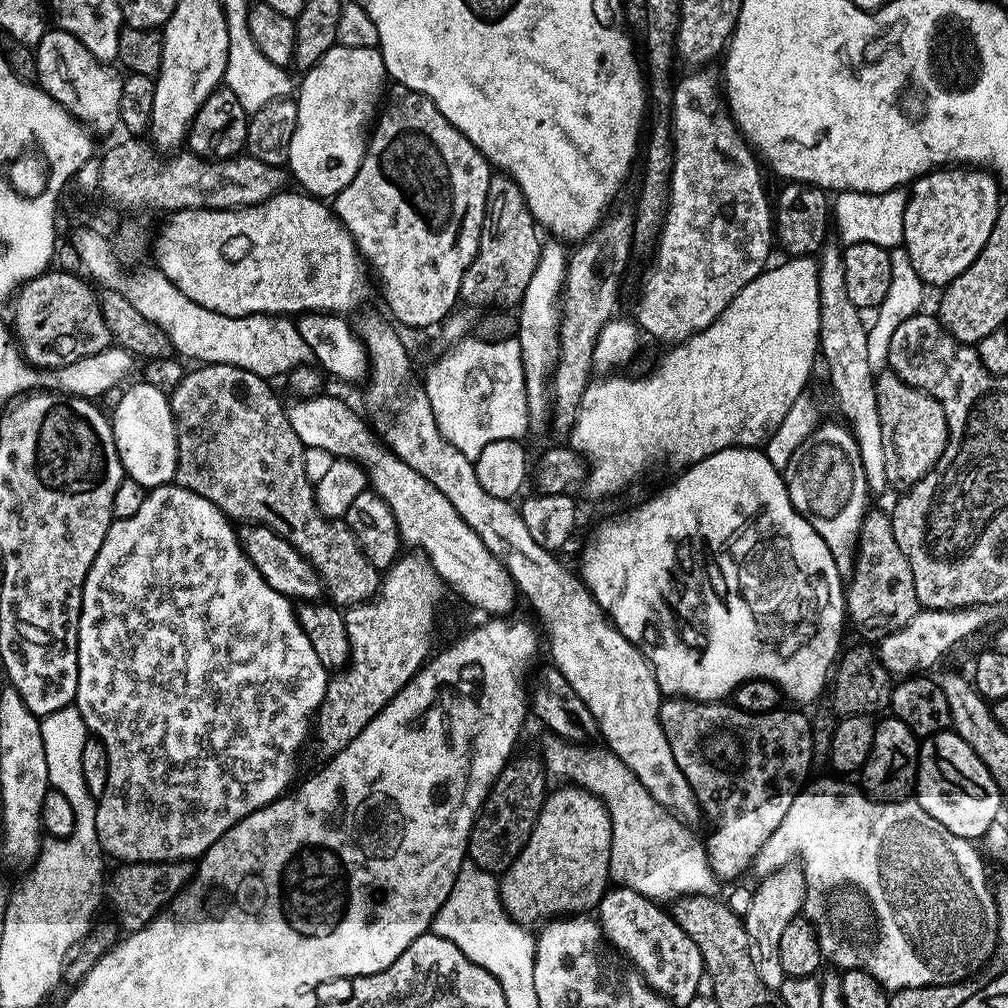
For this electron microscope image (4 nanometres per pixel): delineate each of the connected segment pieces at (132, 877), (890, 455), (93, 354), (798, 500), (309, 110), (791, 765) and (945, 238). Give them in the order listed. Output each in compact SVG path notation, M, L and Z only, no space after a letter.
M170 860L162 864L121 863L116 873L111 873L106 884L106 900L116 911L115 923L125 933L136 932L146 926L157 914L164 911L169 902L186 887L194 875L191 863L183 860Z
M885 370L875 373L878 422L882 422L882 451L886 454L889 485L907 490L931 470L944 453L948 441L946 414L942 406L922 389L907 385L898 374Z
M49 270L21 284L14 296L11 327L14 339L24 357L34 368L47 370L61 368L70 362L85 358L96 358L107 353L113 343L112 332L106 326L106 318L100 312L100 298L93 285L87 279L75 276L72 272L55 272Z
M817 423L798 450L794 450L790 462L782 469L782 475L792 508L802 514L802 518L814 526L822 542L826 542L841 574L848 574L852 570L860 524L870 508L870 493L858 442L851 431L840 424Z
M339 46L331 48L326 54L322 54L322 58L313 66L303 73L304 81L299 81L298 95L295 97L296 109L298 110L298 122L294 126L294 134L290 138L290 150L288 151L287 171L290 173L291 179L296 180L301 189L307 195L317 198L334 198L346 186L350 186L350 182L354 178L354 174L358 174L358 166L364 157L365 147L370 139L370 129L373 127L374 121L378 116L378 109L382 104L382 93L385 91L386 73L384 71L384 59L380 56L379 47L374 48L341 48Z
M683 696L660 701L660 725L666 734L666 742L670 742L678 770L682 770L686 782L690 782L706 820L708 816L709 822L716 824L717 834L732 843L732 860L712 860L712 873L721 881L732 880L753 867L762 846L770 834L778 830L782 818L786 818L786 810L790 810L794 798L809 779L808 771L814 761L813 721L808 721L800 712L784 711L754 716L731 702L701 702Z
M945 166L912 181L907 193L908 204L904 208L902 246L910 254L910 262L914 262L914 270L918 270L918 278L922 278L925 285L948 284L954 278L958 278L962 270L969 268L974 258L978 258L982 246L986 246L990 238L990 230L994 230L994 222L1000 213L1002 197L996 183L997 177L979 166Z

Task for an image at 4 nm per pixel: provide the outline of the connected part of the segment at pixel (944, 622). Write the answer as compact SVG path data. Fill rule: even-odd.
M975 604L969 608L952 610L923 609L917 612L916 617L905 628L899 628L897 632L891 632L879 641L880 661L886 665L889 672L900 678L909 674L927 673L932 670L928 668L934 667L955 644L980 631L987 624L995 625L1001 619L1000 611L1002 608L999 604Z

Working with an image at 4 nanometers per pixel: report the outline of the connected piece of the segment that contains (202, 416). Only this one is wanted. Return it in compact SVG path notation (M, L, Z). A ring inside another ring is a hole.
M201 363L199 366L193 368L196 368L193 372L192 369L185 371L181 381L178 382L177 388L170 393L172 413L174 414L174 426L176 427L176 445L178 446L175 483L186 490L190 490L194 494L198 494L202 498L206 498L214 506L218 506L218 510L233 522L244 520L240 522L264 524L270 530L277 532L282 538L286 538L286 542L290 542L290 546L294 546L294 550L302 553L310 562L310 566L314 566L314 570L320 575L320 583L323 591L333 605L351 606L354 604L362 604L365 600L371 600L372 597L380 591L380 581L382 579L381 569L374 567L366 558L366 554L362 554L362 550L358 546L354 534L348 529L343 519L329 520L328 517L322 515L318 510L318 506L316 505L316 490L313 482L306 474L304 444L298 438L298 434L294 434L294 426L290 426L290 418L288 417L285 405L283 403L280 405L280 400L276 397L275 390L268 385L271 383L269 383L265 377L254 374L250 370L242 370L238 366L230 366L229 364Z

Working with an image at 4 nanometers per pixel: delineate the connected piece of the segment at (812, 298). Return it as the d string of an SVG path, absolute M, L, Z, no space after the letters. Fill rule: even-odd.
M795 256L785 259L786 262L772 268L766 268L754 279L746 284L726 306L726 309L708 327L696 332L689 339L673 345L666 353L650 376L632 380L623 376L606 376L589 381L586 391L583 392L582 402L579 406L578 418L568 435L569 447L575 449L583 456L589 466L587 478L584 480L583 493L592 500L606 498L624 489L634 477L640 473L644 466L651 462L652 456L660 449L669 462L678 470L696 464L702 458L712 453L721 452L731 447L761 447L767 443L774 430L782 424L790 407L803 397L803 392L812 372L815 360L818 360L821 328L821 294L818 290L819 263L815 257Z

